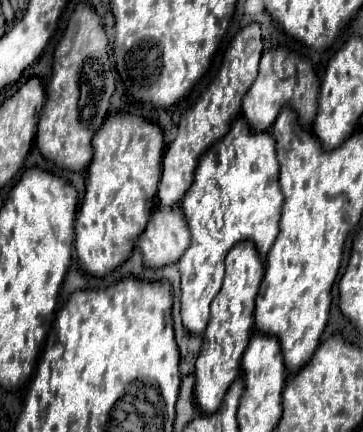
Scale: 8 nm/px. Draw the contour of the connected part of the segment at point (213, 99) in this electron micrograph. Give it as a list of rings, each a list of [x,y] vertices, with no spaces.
[[[249,24],[237,36],[233,38],[231,46],[226,52],[223,64],[215,80],[209,84],[209,88],[199,96],[199,100],[189,106],[177,126],[177,136],[175,140],[167,146],[165,156],[163,156],[163,174],[159,180],[159,204],[179,204],[185,196],[185,192],[191,186],[193,172],[197,166],[199,156],[215,142],[219,140],[225,132],[227,126],[231,124],[233,116],[241,112],[241,100],[247,92],[247,88],[255,82],[257,76],[257,66],[259,58],[263,54],[263,42],[261,42],[261,26],[259,24]]]

